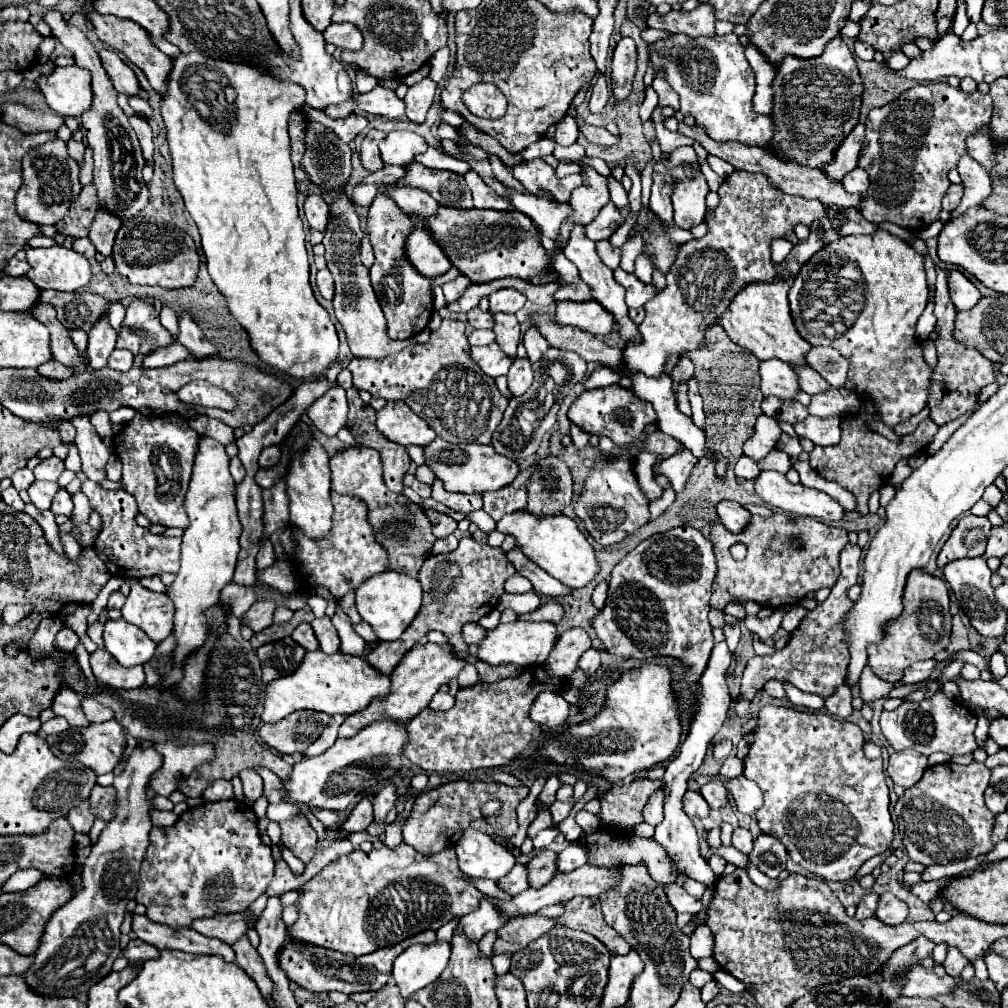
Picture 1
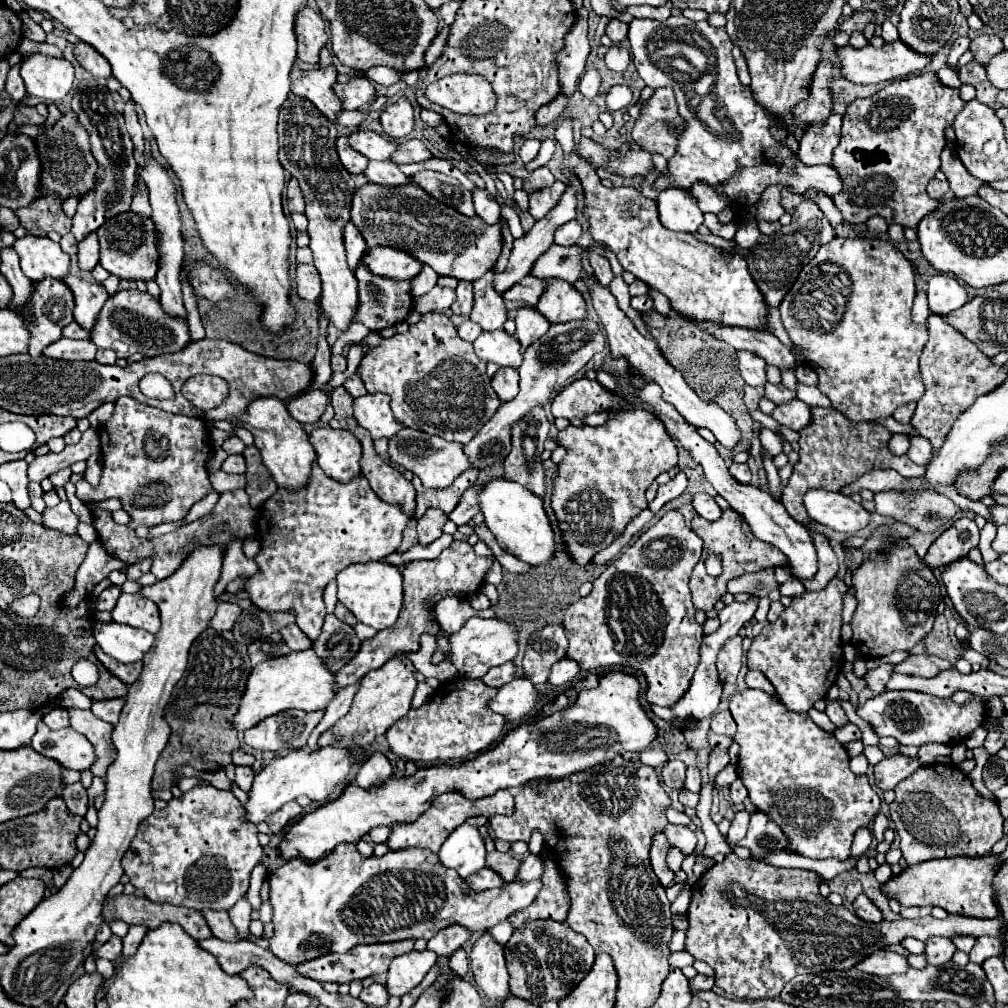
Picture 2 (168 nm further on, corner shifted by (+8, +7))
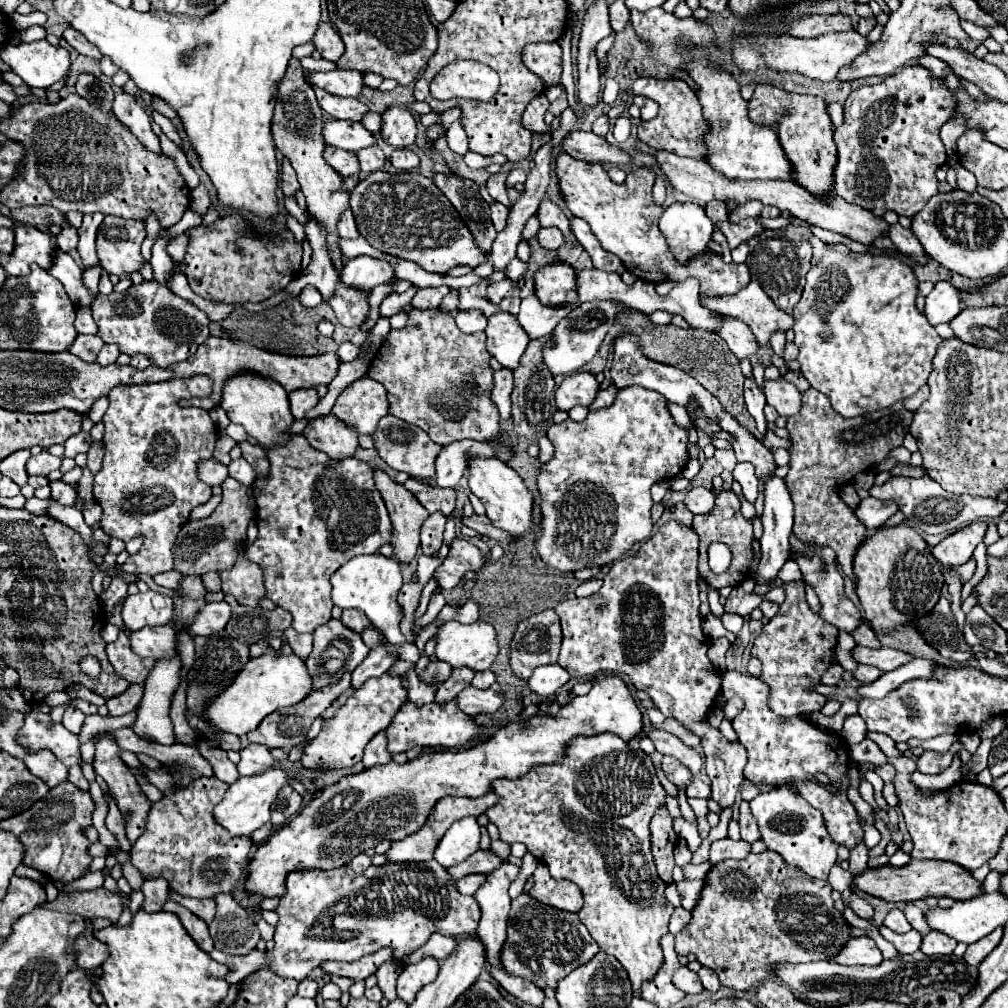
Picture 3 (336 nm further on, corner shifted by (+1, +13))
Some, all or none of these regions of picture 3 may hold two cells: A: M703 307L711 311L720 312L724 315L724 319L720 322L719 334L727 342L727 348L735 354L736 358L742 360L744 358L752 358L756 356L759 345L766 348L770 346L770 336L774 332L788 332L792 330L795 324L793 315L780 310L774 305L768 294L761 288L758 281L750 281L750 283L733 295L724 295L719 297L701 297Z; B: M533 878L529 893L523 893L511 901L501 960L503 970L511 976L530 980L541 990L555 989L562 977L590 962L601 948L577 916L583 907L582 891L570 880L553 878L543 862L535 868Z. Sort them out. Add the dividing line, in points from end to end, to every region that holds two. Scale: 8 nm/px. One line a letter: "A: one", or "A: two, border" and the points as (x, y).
A: two, border (724, 317), (735, 316), (750, 330), (759, 343)
B: two, border (529, 893), (537, 901), (576, 913)

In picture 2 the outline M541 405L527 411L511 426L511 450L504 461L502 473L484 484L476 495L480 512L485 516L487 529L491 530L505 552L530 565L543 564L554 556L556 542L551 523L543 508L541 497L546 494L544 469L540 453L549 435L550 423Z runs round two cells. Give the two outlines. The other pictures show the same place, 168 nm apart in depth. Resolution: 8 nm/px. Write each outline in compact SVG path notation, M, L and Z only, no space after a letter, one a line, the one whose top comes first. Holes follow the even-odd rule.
M538 405L531 411L527 411L523 418L517 419L514 426L511 426L511 450L502 468L504 478L514 480L540 497L546 494L544 469L539 455L544 451L543 444L550 433L550 423L547 418L543 407Z
M498 473L481 485L476 495L476 503L485 516L487 529L491 530L505 552L530 565L543 564L552 559L556 542L540 496L531 493L514 480L507 480L503 473Z

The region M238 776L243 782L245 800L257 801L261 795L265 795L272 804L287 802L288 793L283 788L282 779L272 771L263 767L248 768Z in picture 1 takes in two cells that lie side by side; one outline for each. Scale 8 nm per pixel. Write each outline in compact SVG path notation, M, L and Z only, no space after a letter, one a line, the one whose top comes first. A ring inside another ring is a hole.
M256 767L255 771L262 775L264 789L262 795L267 797L267 801L272 804L286 803L288 793L284 790L282 779L275 775L272 771L263 767Z
M248 768L241 771L238 776L243 782L244 799L257 801L264 789L262 775L259 775L255 768Z

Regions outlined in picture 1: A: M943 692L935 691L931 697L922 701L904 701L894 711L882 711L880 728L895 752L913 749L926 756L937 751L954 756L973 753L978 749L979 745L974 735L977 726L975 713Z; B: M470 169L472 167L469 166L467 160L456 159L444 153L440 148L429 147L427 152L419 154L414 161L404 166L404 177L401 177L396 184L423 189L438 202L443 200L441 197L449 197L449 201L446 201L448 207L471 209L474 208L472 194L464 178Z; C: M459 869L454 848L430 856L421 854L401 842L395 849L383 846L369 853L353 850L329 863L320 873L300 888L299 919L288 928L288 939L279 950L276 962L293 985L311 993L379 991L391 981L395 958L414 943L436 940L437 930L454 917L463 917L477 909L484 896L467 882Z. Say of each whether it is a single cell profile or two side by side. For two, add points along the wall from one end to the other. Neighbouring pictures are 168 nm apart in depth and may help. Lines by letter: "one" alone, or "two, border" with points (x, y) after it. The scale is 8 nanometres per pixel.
A: one
B: two, border (415, 160), (429, 168), (450, 170), (458, 172), (463, 176)
C: two, border (435, 932), (425, 929), (360, 956), (288, 938)

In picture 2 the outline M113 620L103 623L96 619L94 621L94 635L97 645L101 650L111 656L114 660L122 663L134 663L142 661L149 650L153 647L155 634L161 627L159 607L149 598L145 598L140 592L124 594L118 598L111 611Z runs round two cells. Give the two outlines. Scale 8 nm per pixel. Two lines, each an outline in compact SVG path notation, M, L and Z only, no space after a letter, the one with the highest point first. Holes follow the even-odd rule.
M140 592L124 594L111 611L114 622L157 634L161 627L159 607Z
M94 621L94 635L101 650L122 663L142 661L153 647L155 636L143 629L119 624L114 621Z

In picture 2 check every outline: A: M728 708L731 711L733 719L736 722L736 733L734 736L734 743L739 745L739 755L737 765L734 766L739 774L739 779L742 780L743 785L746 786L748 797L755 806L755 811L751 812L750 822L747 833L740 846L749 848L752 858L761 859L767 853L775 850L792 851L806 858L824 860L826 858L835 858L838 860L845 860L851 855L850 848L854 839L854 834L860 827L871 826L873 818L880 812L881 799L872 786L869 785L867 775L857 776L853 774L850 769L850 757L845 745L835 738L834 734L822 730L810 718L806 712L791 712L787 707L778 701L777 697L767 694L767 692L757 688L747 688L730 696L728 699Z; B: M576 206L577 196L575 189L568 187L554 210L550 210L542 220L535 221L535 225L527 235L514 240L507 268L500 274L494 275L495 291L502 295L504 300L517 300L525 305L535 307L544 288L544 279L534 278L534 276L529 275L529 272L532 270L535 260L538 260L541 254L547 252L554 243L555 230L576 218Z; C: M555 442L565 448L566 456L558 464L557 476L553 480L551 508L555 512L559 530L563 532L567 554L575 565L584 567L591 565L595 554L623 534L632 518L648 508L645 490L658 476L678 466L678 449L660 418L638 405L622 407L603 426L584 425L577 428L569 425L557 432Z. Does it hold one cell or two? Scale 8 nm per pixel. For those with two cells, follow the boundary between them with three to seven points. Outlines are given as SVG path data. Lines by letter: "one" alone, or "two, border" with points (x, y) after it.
A: two, border (756, 809), (767, 813), (780, 827), (788, 839), (790, 850)
B: two, border (528, 275), (521, 278), (501, 294)
C: one

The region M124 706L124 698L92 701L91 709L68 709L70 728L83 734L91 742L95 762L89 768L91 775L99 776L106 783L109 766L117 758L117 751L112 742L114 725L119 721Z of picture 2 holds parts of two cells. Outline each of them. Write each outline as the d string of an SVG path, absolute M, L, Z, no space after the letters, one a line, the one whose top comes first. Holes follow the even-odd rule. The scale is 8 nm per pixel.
M115 698L110 700L92 701L91 712L96 718L116 725L119 721L121 711L124 706L124 698Z
M68 709L70 728L74 728L79 734L83 734L87 741L91 742L95 762L89 768L91 775L99 776L106 783L106 774L109 766L117 758L117 751L112 742L114 725L96 718L91 709Z

